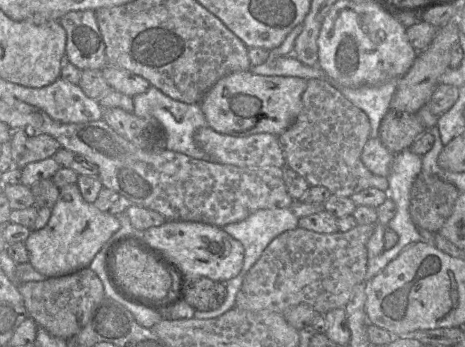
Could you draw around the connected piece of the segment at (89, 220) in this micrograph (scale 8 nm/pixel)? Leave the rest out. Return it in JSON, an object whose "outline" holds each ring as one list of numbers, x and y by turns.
{"outline":[[76,183,67,184,59,188,59,197,52,208,48,223,40,230,31,231,24,242,29,252,29,263,47,278,66,276,87,268,102,246,120,229,120,226,117,216,104,213,93,203,86,202]]}

